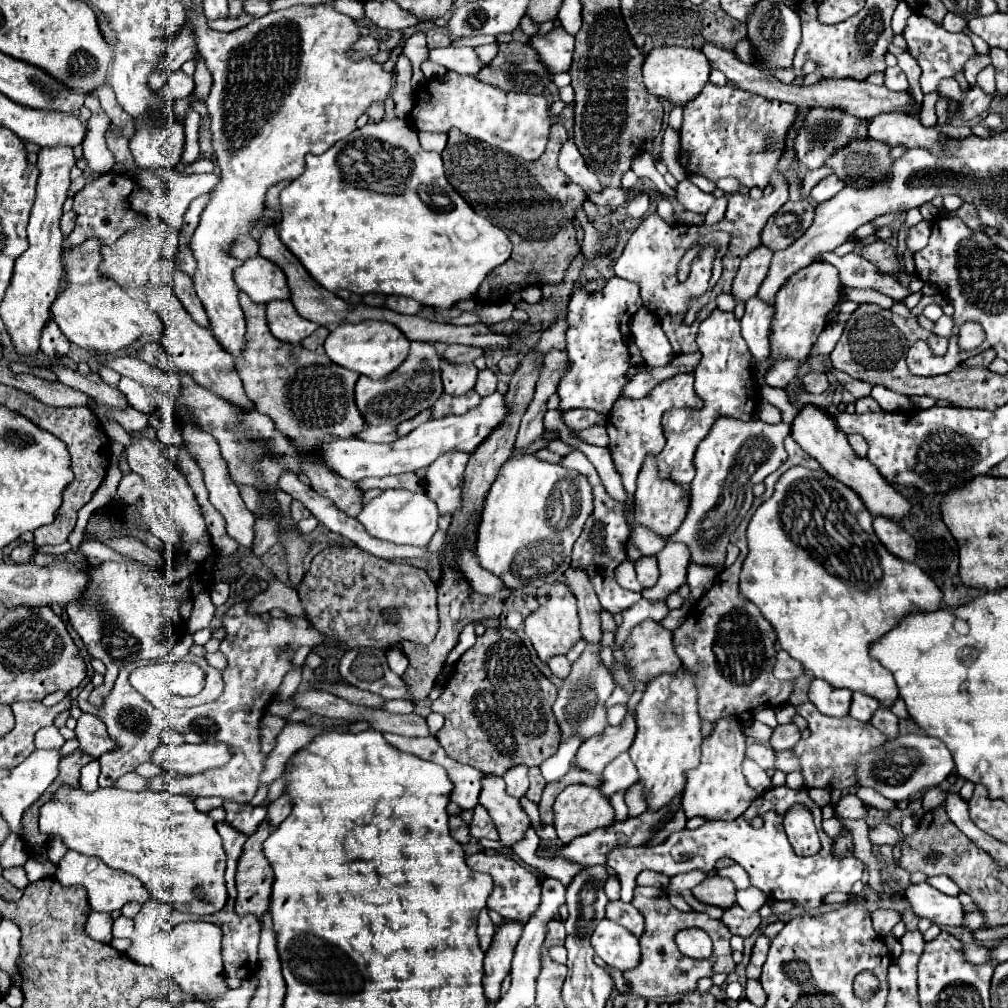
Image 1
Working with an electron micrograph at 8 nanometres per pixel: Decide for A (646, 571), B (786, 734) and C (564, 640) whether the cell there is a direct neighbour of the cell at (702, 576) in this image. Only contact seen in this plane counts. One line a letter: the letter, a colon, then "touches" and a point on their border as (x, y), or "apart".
A: apart
B: apart
C: apart

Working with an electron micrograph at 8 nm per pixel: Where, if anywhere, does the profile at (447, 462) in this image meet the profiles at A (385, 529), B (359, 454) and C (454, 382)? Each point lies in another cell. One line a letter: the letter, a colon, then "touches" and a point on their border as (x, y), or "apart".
A: touches (433, 502)
B: touches (446, 452)
C: apart

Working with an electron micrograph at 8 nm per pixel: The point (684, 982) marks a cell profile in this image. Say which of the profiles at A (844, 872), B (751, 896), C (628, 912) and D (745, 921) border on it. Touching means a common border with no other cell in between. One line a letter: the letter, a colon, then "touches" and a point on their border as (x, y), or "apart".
A: touches (633, 893)
B: apart
C: touches (643, 918)
D: touches (726, 927)

